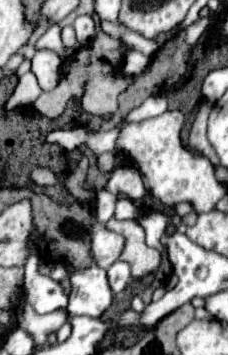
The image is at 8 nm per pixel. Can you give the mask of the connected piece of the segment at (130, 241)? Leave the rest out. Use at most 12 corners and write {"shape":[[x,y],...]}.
{"shape":[[111,218],[105,226],[125,236],[121,260],[135,280],[159,268],[159,250],[147,246],[135,220]]}

